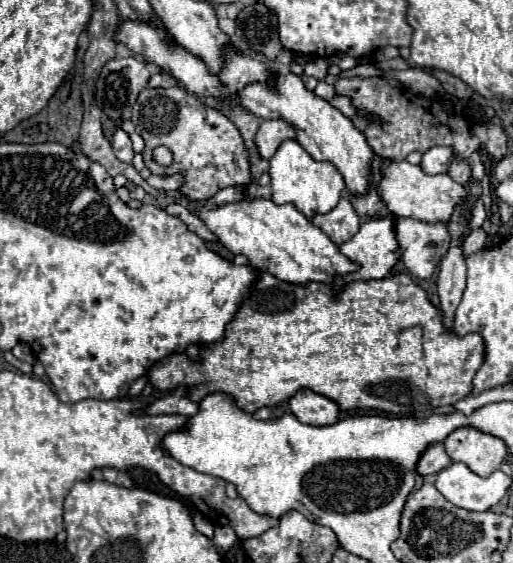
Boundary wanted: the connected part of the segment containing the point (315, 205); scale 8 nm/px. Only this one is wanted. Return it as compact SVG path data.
M283 141L277 153L271 159L269 167L271 175L271 187L273 187L273 203L285 205L293 203L305 217L313 219L317 213L329 213L337 205L337 201L343 197L345 183L339 171L331 163L319 163L311 159L311 155L297 143L297 141Z

